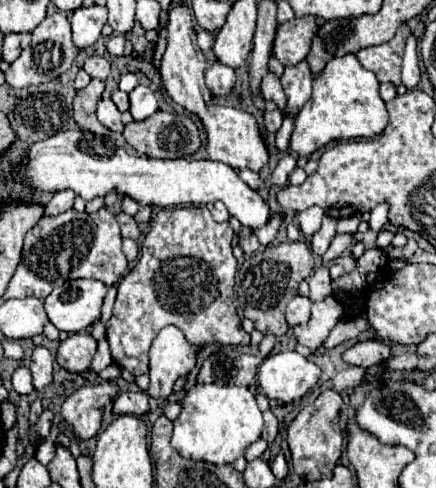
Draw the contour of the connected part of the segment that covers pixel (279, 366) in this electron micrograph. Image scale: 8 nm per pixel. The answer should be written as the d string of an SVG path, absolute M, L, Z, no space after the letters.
M280 351L264 359L258 367L260 391L274 401L290 403L300 399L316 381L320 369L296 351Z

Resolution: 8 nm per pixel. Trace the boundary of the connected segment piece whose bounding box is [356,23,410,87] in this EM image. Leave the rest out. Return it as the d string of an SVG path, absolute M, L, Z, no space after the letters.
M402 23L390 41L382 43L382 45L360 49L356 53L356 57L364 69L368 69L376 75L376 79L380 83L390 81L398 87L400 85L400 65L402 65L402 55L404 55L404 43L406 43L408 35L410 35L410 29L406 23Z

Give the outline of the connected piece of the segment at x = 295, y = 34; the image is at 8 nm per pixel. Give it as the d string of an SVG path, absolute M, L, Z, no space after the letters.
M300 17L278 25L272 57L276 57L282 65L298 65L308 55L316 29L318 23L314 17Z

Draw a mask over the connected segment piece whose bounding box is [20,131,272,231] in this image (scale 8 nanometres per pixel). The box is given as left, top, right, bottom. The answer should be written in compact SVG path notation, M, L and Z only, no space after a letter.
M64 131L46 141L32 145L28 151L28 165L20 171L20 177L42 191L72 189L82 199L104 197L116 189L120 195L130 195L142 205L176 207L176 205L208 205L222 201L232 217L236 217L246 229L258 231L272 219L268 203L250 189L238 173L222 163L204 159L150 159L132 157L122 147L116 147L108 137L94 135L90 131Z

